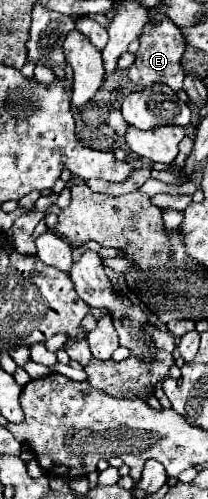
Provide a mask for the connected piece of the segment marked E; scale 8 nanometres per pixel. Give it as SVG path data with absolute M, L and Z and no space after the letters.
M163 20L155 28L145 28L139 42L141 42L141 46L135 54L137 58L129 68L129 78L135 84L135 88L141 90L141 88L151 86L153 82L165 82L175 92L181 92L183 80L179 78L179 70L181 70L179 62L181 62L181 56L183 56L183 50L185 50L185 38L181 36L181 28L175 26L171 20Z

